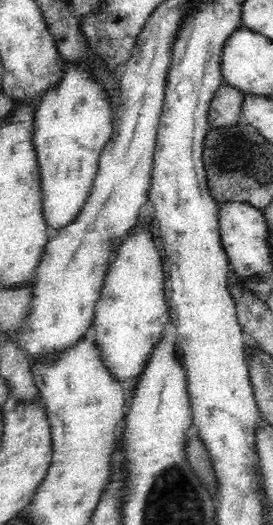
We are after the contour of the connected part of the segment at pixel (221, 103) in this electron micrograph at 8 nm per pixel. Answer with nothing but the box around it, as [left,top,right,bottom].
[208,84,246,129]

